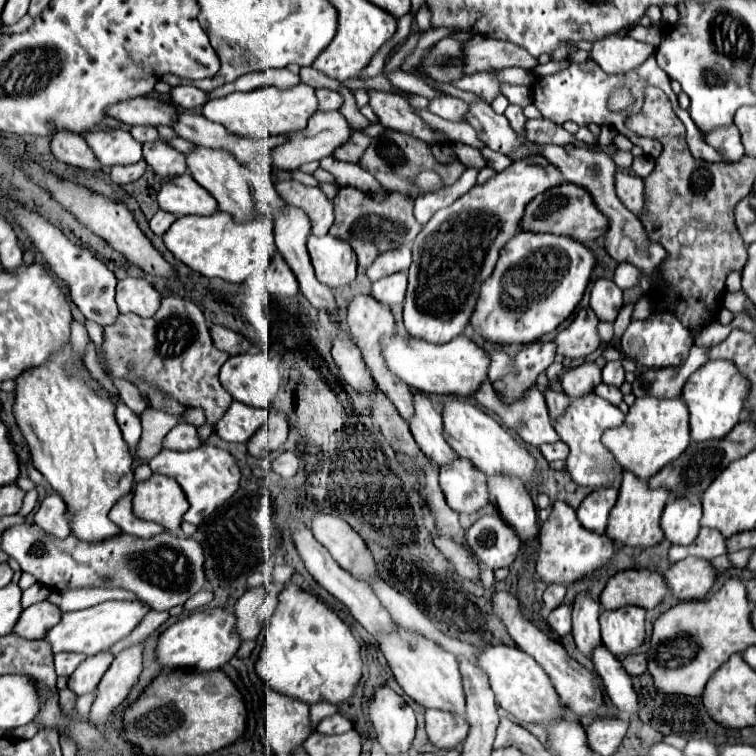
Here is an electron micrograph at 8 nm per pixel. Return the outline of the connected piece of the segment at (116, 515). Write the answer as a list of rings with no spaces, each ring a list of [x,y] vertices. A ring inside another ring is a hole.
[[[132,494],[120,498],[120,502],[114,504],[114,508],[110,510],[110,520],[116,522],[122,532],[130,534],[130,536],[136,536],[136,538],[152,538],[156,534],[162,534],[166,532],[164,526],[158,526],[156,522],[146,522],[142,518],[138,518],[134,512],[132,512]]]

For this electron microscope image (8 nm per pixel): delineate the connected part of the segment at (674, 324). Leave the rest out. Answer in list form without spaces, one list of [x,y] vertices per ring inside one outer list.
[[[654,312],[646,320],[632,320],[626,332],[622,334],[624,356],[646,368],[678,366],[686,358],[690,346],[692,346],[690,330],[686,330],[686,326],[682,326],[682,322],[678,322],[678,318],[674,318],[674,314],[670,312]]]

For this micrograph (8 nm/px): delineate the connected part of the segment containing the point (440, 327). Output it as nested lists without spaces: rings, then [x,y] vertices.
[[[528,156],[524,160],[512,162],[504,172],[498,172],[486,184],[476,184],[470,192],[460,196],[448,208],[438,210],[432,216],[432,220],[420,230],[412,248],[414,260],[410,266],[408,292],[404,300],[404,326],[408,334],[422,338],[426,342],[434,342],[434,344],[446,344],[452,338],[460,336],[466,324],[470,322],[470,316],[474,312],[474,306],[480,294],[480,286],[492,274],[500,250],[520,230],[520,220],[522,220],[526,204],[534,200],[538,194],[562,182],[564,178],[558,166],[552,166],[550,162],[546,162],[544,156]]]

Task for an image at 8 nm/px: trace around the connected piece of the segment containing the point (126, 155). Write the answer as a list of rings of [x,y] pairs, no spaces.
[[[94,128],[84,132],[84,140],[94,152],[96,160],[110,168],[114,164],[134,164],[142,160],[142,144],[138,144],[130,132],[112,128]]]

